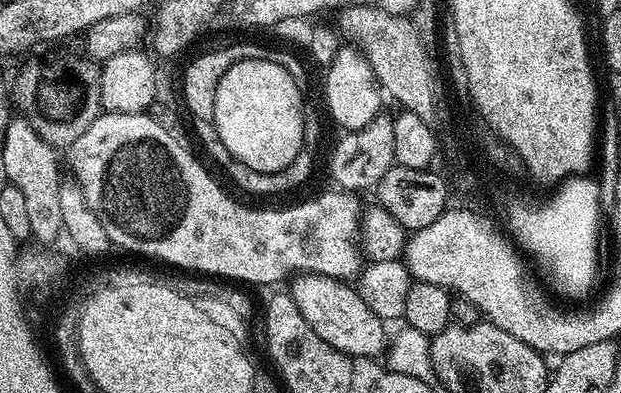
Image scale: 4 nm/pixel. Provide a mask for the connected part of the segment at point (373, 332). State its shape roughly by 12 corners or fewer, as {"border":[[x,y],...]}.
{"border":[[293,279],[296,308],[351,359],[388,345],[381,318],[349,281]]}

